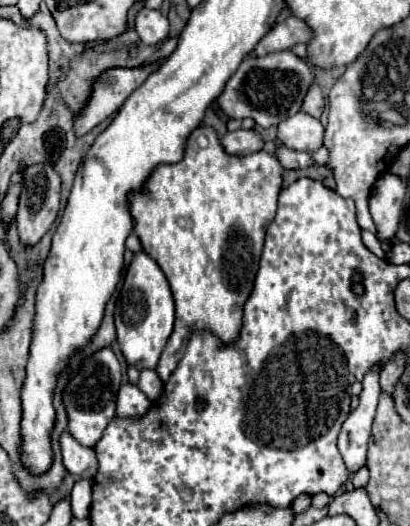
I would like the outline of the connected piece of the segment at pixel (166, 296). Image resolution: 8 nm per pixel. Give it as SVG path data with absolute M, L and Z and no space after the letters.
M144 251L136 253L126 271L126 279L116 303L116 331L126 363L134 365L138 371L156 369L160 353L172 333L172 323L174 299L162 269Z

